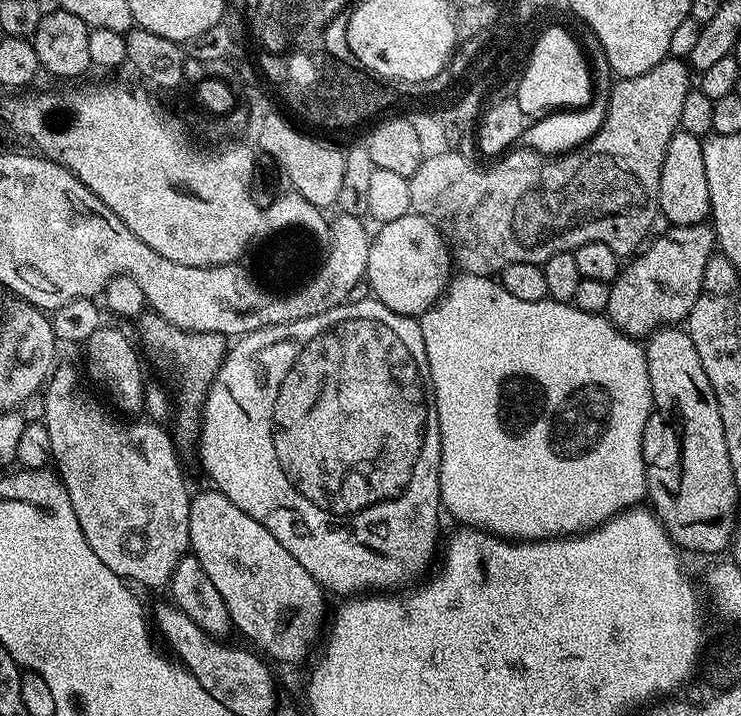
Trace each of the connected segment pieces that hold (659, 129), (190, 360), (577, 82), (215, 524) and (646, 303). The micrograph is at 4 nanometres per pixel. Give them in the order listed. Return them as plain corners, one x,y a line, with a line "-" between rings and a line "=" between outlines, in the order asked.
665,58
662,62
658,62
658,66
646,70
646,74
625,76
615,82
617,84
613,86
612,93
606,96
603,126
585,144
581,144
580,147
574,148
570,152
541,154
532,151
527,146
520,146
501,155
495,162
489,163
492,164
489,168
475,168
463,156
465,154
463,151
451,150
435,155
434,158
428,158
418,166
418,170
414,170
412,176
408,177
412,212
429,220
444,235
444,241
448,244
448,251
452,253
455,267
461,273
492,278
506,266
511,266
513,262
530,262
542,266
554,254
575,252
578,246
582,246
586,242
606,242
606,246
610,246
610,250
614,250
614,254
618,254
621,258
631,257
641,251
642,245
645,243
644,235
649,235
652,232
652,223
660,210
660,171
662,170
662,162
666,158
666,146
670,146
670,138
674,138
674,134
681,131
682,102
686,102
686,94
693,91
694,76
689,65
683,59
=
151,310
145,311
135,321
135,324
136,332
140,335
140,340
138,339
139,347
143,351
145,348
149,352
148,356
154,363
166,365
176,378
176,398
174,394
174,418
176,414
176,421
170,424
170,435
181,449
188,448
191,444
193,447
197,443
200,434
200,421
204,410
204,400
208,397
210,386
214,382
214,378
218,374
225,356
228,354
229,341
225,337
213,332
187,332
185,328
179,328
170,322
166,322
166,318
156,315
=
560,28
543,29
528,55
521,85
518,89
519,105
532,118
553,110
575,110
583,108
593,99
592,76
584,61
584,52
576,40
=
215,490
200,492
197,496
195,493
191,497
188,506
188,542
191,555
196,556
198,562
202,562
202,567
206,569
206,574
210,578
210,582
214,582
214,587
218,589
218,594
222,594
222,602
226,602
226,610
228,611
228,619
231,627
235,631
237,628
249,640
249,642
247,641
249,645
257,644
257,646
252,646
259,649
265,657
273,656
274,659
281,660
284,664
302,663
307,658
308,651
315,646
316,635
319,632
321,635
322,629
326,624
326,616
324,620
325,589
321,588
320,583
310,575
306,570
306,566
302,566
302,562
298,562
298,558
294,558
294,554
290,554
290,550
286,550
286,546
282,546
282,542
278,542
278,538
274,538
274,534
270,534
270,530
266,530
266,526
262,526
262,522
254,522
254,518
250,518
250,514
246,514
246,510
238,510
238,506
234,506
234,502
230,502
230,498
226,498
221,492
=
707,223
672,226
653,240
652,245
649,243
635,259
628,262
633,264
625,263
621,267
620,275
611,283
610,302
606,315
618,331
633,338
647,338
658,328
676,326
687,321
690,310
702,290
706,262
714,255
714,249
717,247
716,233

